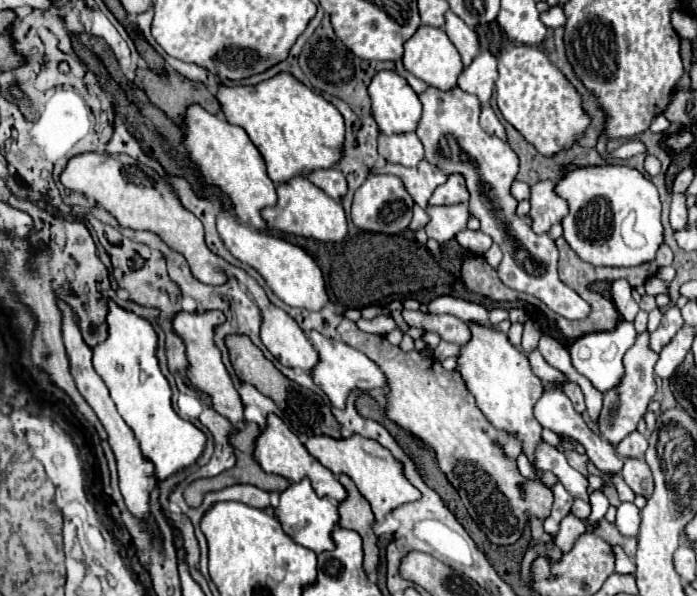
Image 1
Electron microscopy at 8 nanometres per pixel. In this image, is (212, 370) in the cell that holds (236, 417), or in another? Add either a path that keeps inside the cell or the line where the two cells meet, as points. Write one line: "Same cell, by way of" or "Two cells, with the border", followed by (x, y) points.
Same cell, by way of (225, 391)

